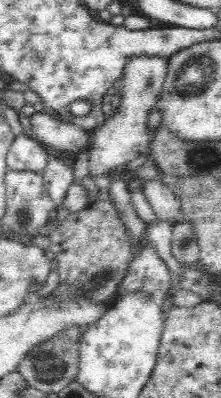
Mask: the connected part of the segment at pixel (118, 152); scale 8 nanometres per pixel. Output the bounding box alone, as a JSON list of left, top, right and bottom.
[89,55,169,175]

